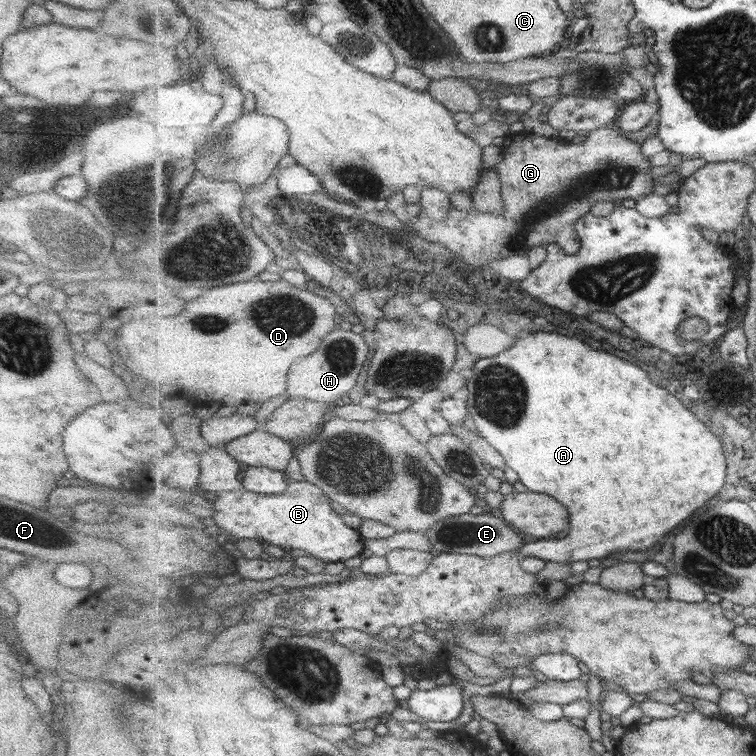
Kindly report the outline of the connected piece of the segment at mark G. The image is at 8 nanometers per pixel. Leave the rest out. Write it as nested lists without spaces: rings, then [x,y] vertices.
[[[601,127],[592,130],[586,141],[557,142],[557,138],[545,137],[545,134],[531,132],[515,133],[507,142],[503,153],[504,159],[494,166],[500,179],[502,211],[500,213],[484,213],[473,206],[466,212],[457,206],[450,206],[446,219],[432,219],[421,214],[413,226],[420,231],[429,242],[438,242],[445,246],[455,258],[465,258],[465,262],[473,266],[485,266],[488,262],[503,260],[528,253],[533,247],[548,243],[558,244],[565,254],[577,254],[581,241],[576,231],[577,221],[600,202],[620,202],[631,198],[636,202],[653,192],[651,175],[647,170],[653,168],[642,153],[642,145],[621,136],[620,130]]]

